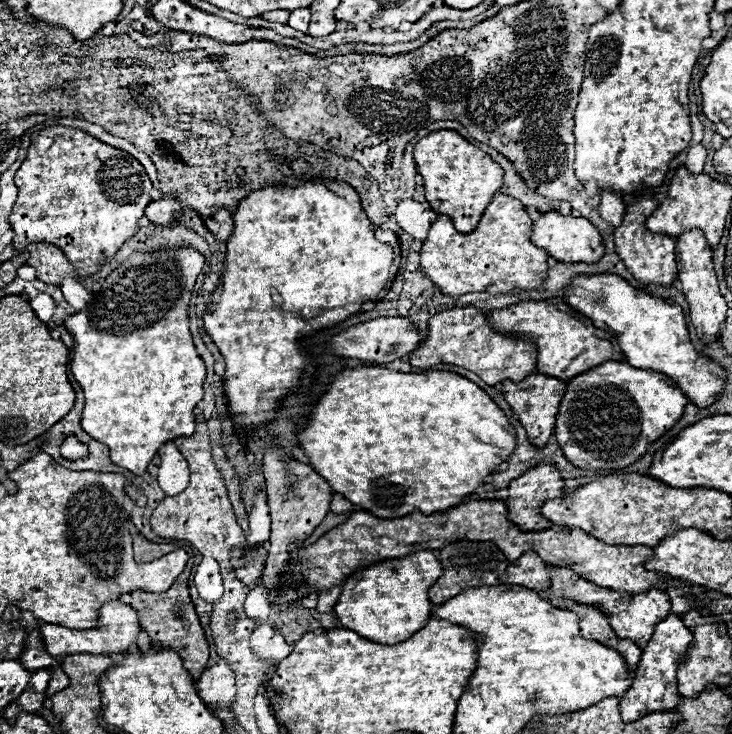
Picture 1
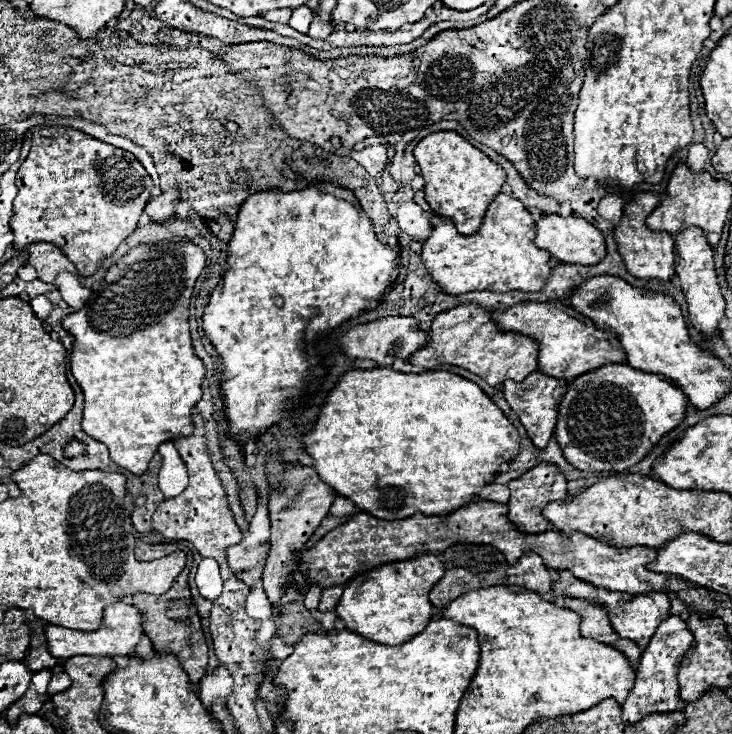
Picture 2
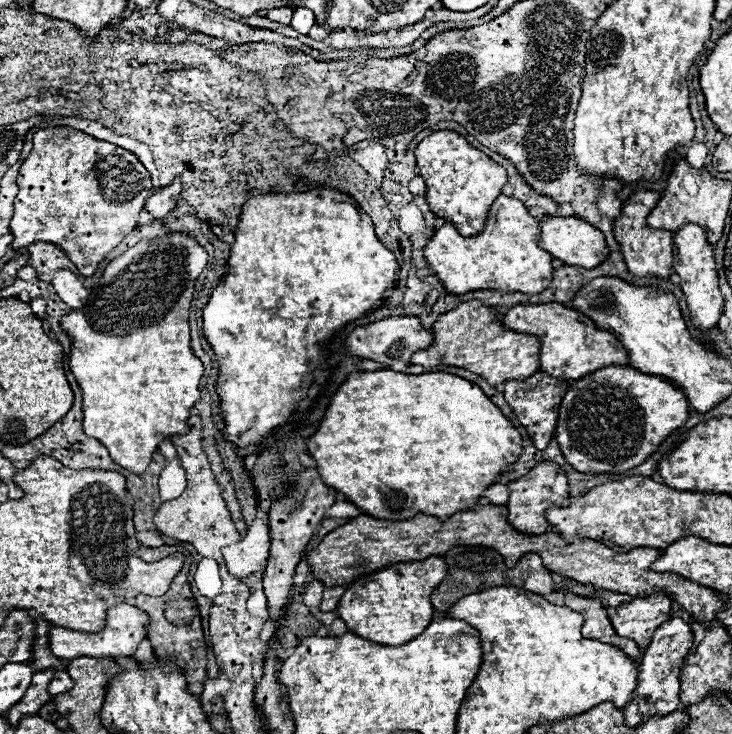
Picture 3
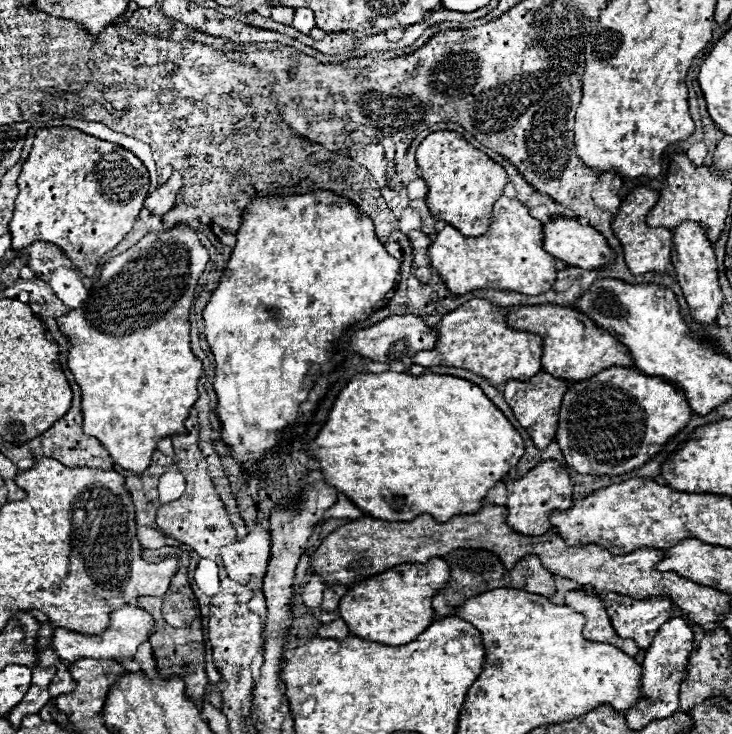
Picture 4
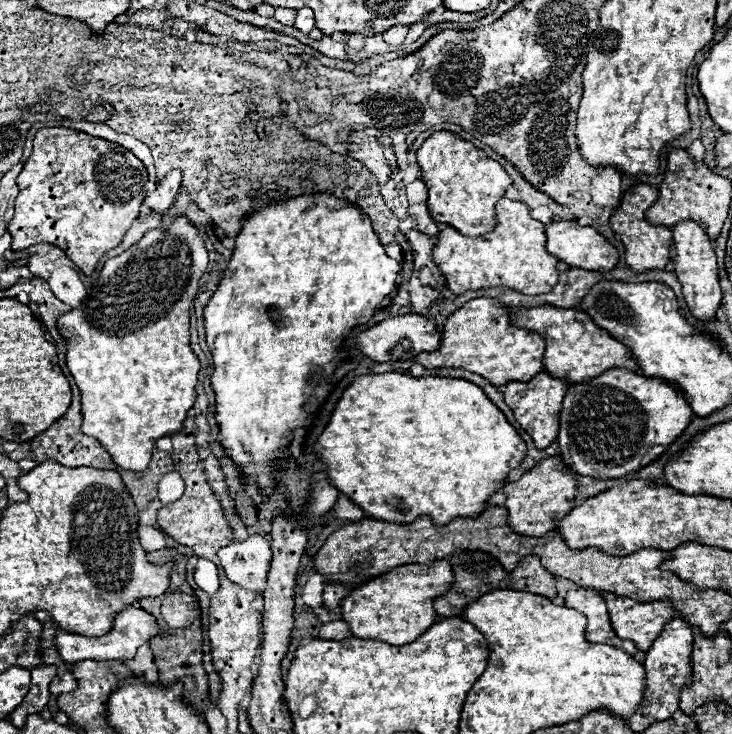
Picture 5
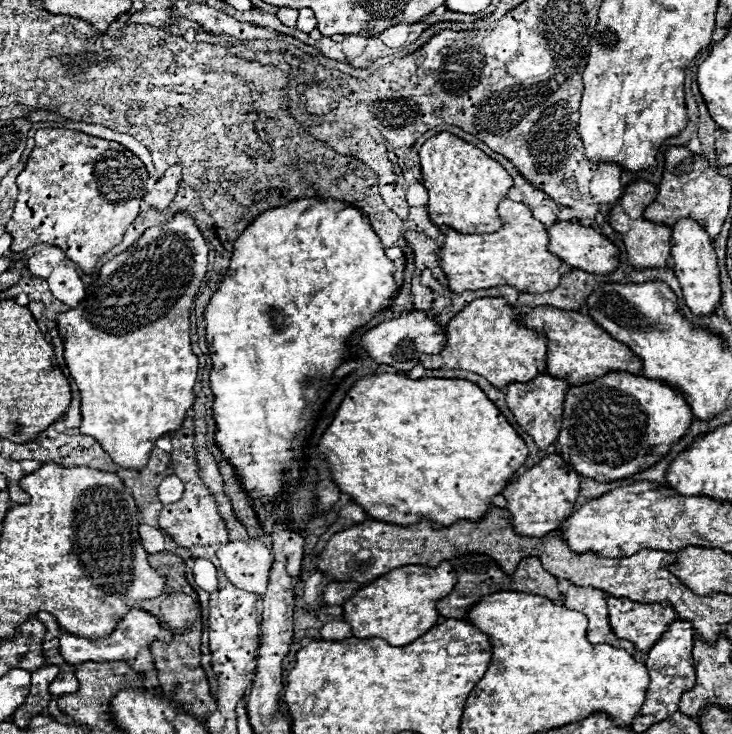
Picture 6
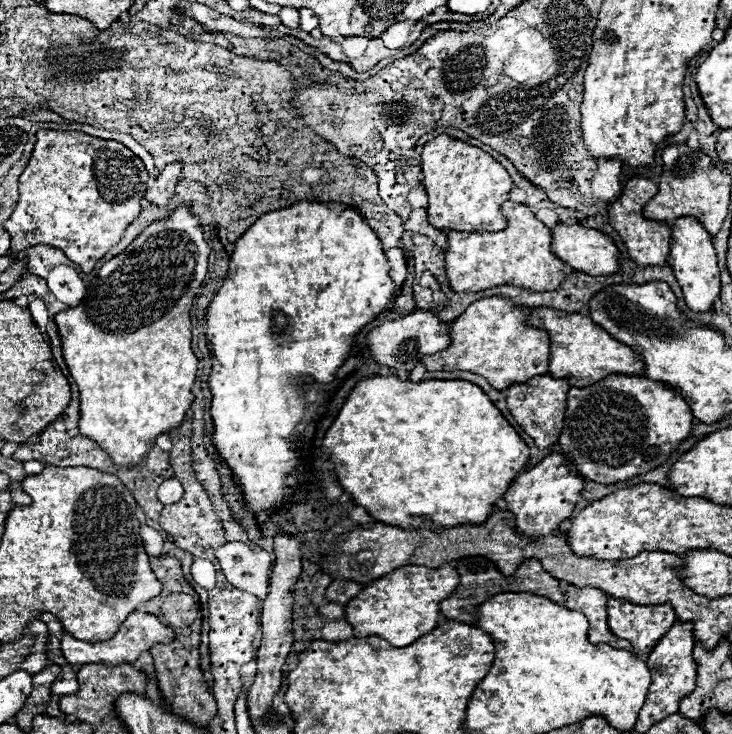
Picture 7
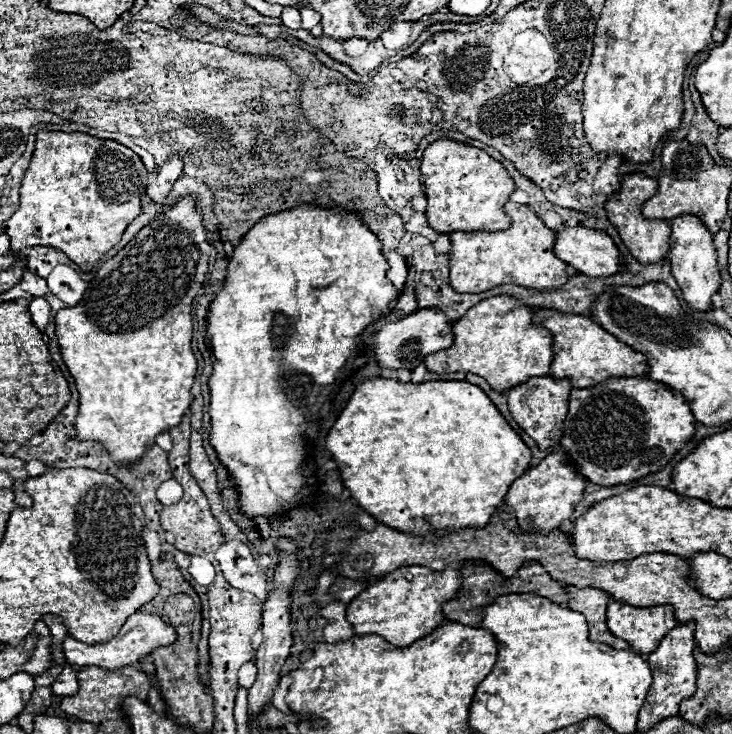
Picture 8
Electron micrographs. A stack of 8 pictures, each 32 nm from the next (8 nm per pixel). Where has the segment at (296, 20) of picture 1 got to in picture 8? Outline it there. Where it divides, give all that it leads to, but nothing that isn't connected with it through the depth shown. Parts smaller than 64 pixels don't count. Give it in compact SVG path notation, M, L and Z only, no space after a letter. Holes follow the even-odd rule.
M300 8L302 14L302 28L304 30L312 30L314 26L320 24L320 14L312 12L312 8Z

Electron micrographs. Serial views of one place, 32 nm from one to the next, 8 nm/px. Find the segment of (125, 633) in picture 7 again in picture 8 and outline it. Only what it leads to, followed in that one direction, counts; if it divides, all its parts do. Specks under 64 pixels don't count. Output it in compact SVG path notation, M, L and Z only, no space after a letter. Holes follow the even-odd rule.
M136 612L124 622L120 632L112 640L108 640L104 644L84 644L84 642L74 640L72 636L66 636L64 642L62 642L62 650L64 650L66 658L68 658L68 662L74 664L74 666L100 666L104 670L114 670L114 668L130 666L130 664L138 662L142 656L150 654L152 648L172 644L174 640L176 640L174 628L168 626L166 622L162 622L160 616Z

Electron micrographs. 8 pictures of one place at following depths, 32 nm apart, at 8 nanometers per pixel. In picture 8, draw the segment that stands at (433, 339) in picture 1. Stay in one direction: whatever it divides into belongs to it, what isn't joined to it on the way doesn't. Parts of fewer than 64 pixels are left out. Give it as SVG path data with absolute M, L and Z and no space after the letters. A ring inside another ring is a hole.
M510 296L486 298L474 304L454 322L454 344L448 350L428 354L424 364L430 372L472 372L488 380L496 392L506 392L532 376L546 376L552 362L552 334L532 326L532 306L524 306Z

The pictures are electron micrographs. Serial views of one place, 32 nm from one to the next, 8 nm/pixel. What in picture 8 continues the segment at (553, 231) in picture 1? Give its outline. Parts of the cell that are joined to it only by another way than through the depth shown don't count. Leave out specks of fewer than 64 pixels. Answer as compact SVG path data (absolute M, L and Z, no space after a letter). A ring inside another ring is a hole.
M564 226L556 230L554 254L580 274L592 278L612 276L620 270L620 252L612 238L606 232L584 226Z

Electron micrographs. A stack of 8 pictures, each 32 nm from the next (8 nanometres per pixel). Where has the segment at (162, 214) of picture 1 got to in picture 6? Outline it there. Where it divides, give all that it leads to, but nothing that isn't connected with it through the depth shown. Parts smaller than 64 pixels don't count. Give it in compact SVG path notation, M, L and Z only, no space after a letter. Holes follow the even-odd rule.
M172 166L166 170L166 174L156 182L154 190L146 192L144 196L144 202L156 210L166 210L170 206L170 202L174 200L176 196L176 190L178 190L178 184L180 184L180 168L178 166Z

